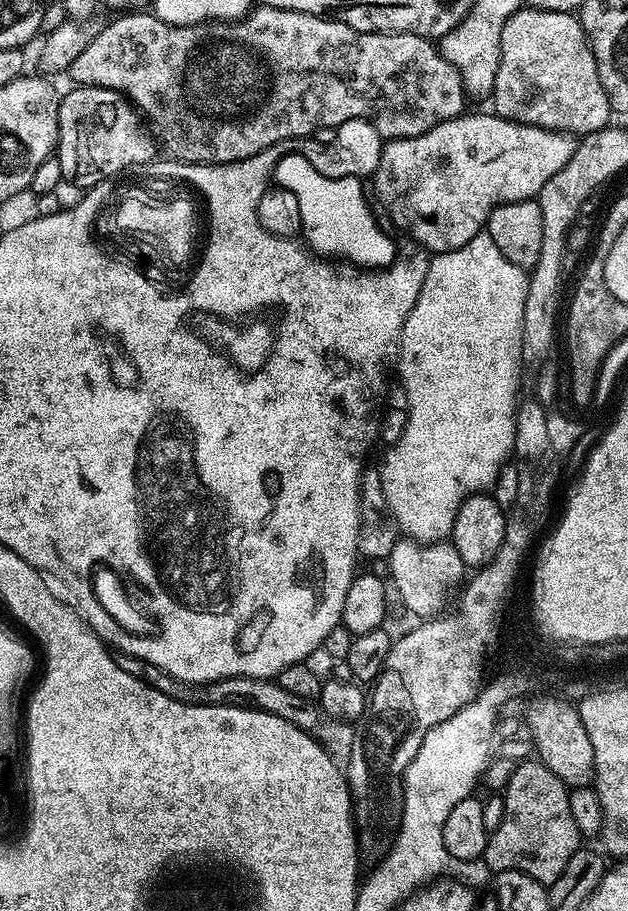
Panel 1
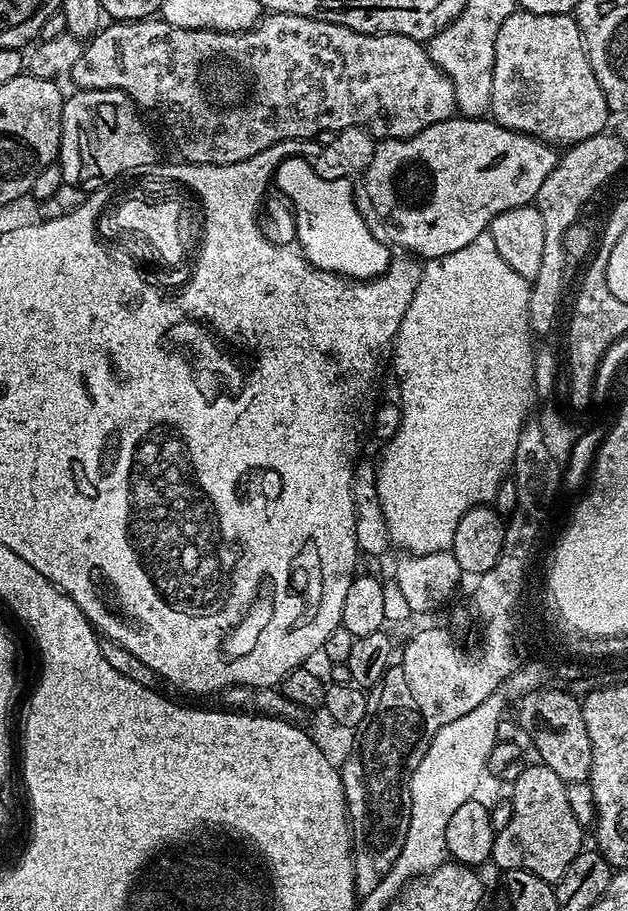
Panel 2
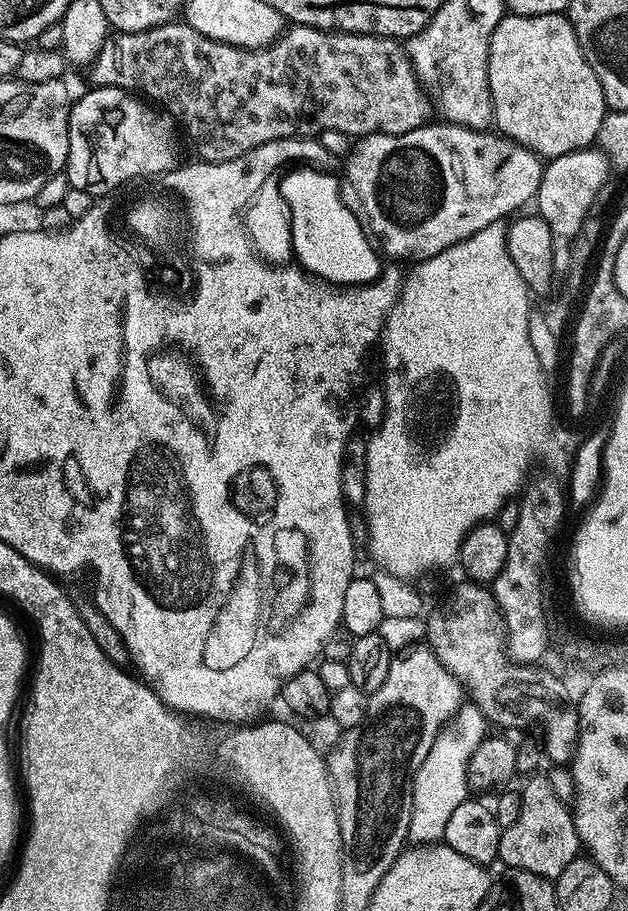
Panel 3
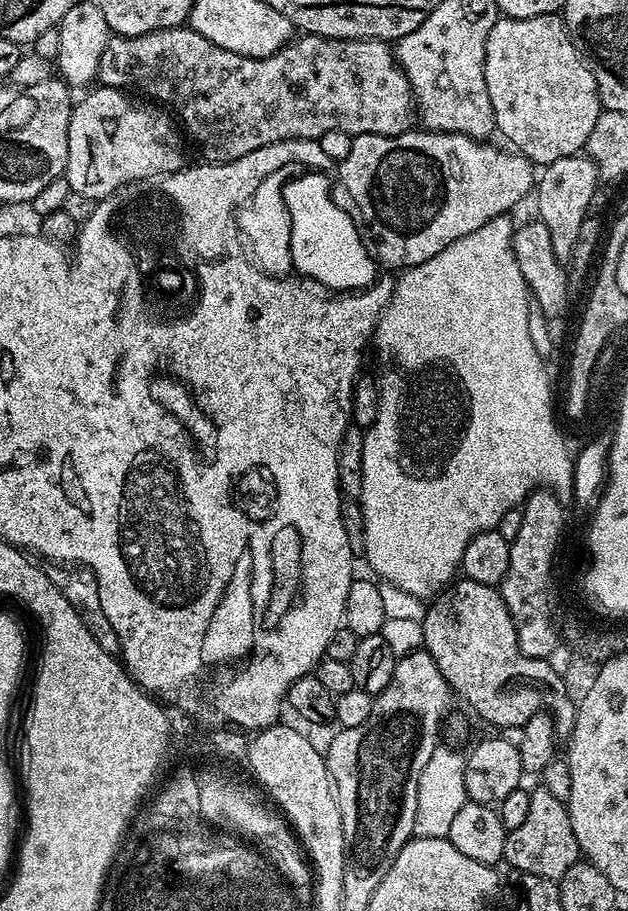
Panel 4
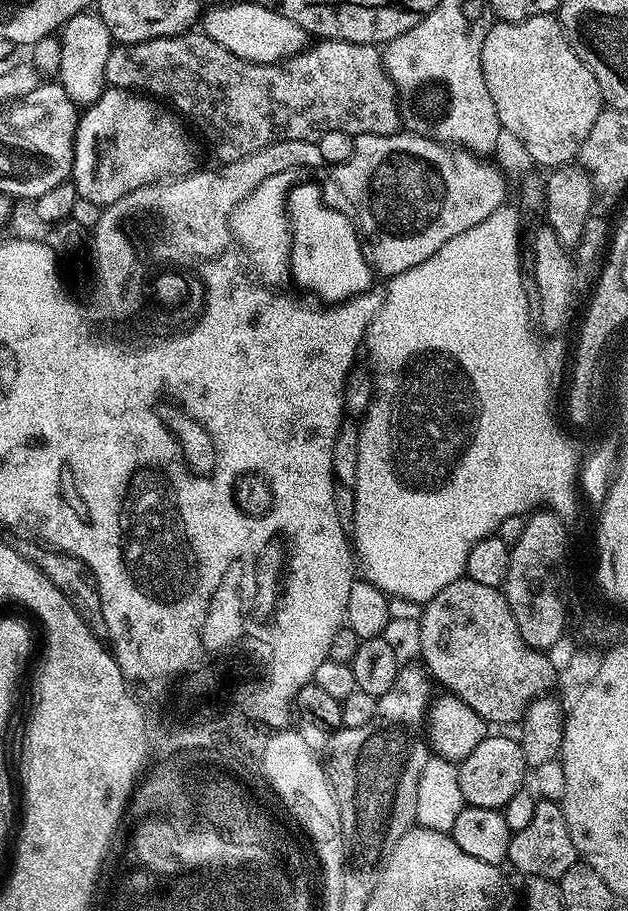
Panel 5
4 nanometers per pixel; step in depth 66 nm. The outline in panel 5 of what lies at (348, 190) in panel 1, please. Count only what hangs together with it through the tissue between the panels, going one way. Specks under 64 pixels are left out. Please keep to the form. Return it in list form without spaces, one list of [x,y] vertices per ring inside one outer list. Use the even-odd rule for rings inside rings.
[[[293,183],[288,192],[288,219],[292,230],[292,282],[297,289],[313,292],[318,299],[324,300],[320,302],[339,302],[373,287],[374,273],[364,261],[356,227],[338,210],[324,203],[319,183]]]

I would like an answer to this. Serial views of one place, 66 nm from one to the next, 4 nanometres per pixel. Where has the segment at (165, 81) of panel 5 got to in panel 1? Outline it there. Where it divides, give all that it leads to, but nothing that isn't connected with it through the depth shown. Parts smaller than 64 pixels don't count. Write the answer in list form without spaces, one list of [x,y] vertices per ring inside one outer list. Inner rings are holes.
[[[263,6],[253,7],[238,20],[207,20],[190,26],[167,24],[148,10],[132,10],[117,16],[120,16],[117,20],[112,20],[109,24],[105,23],[94,38],[94,42],[90,42],[90,46],[86,46],[86,50],[82,50],[78,58],[74,58],[74,62],[67,70],[67,75],[72,76],[73,85],[86,88],[109,88],[131,101],[142,113],[155,143],[163,151],[165,148],[169,152],[165,153],[173,161],[182,164],[233,164],[274,146],[280,140],[311,137],[319,127],[337,128],[350,119],[370,121],[385,141],[414,138],[418,134],[426,134],[426,130],[442,122],[453,120],[455,116],[463,116],[466,112],[466,107],[464,108],[466,89],[459,70],[444,57],[439,47],[427,36],[415,36],[409,32],[359,32],[340,20],[333,20],[326,16],[311,16],[309,12],[291,12]]]

